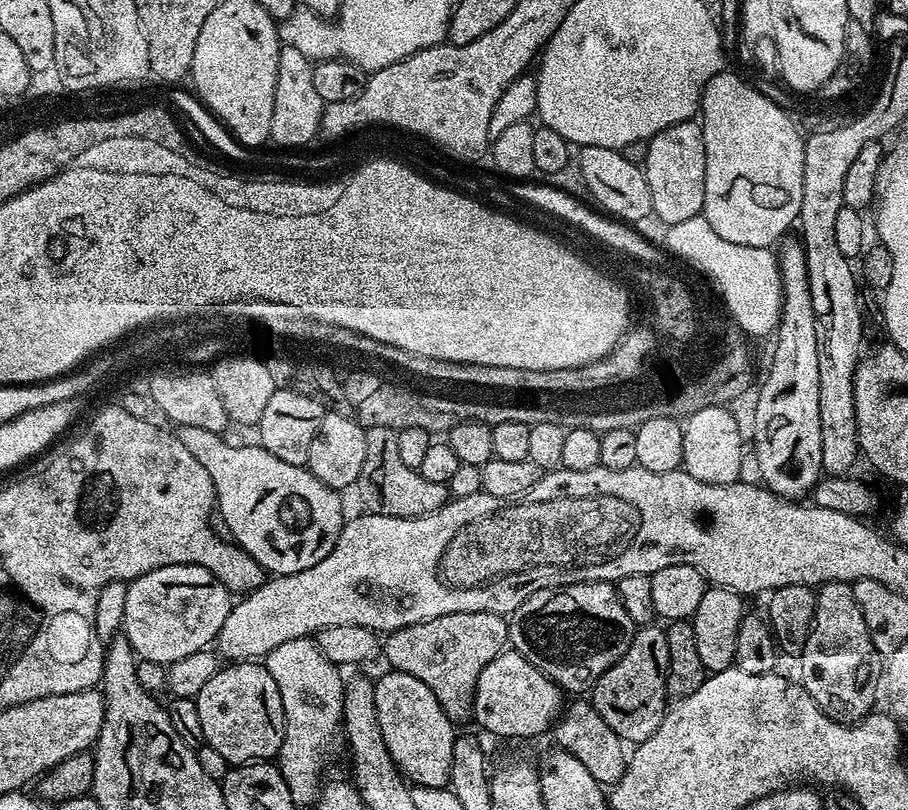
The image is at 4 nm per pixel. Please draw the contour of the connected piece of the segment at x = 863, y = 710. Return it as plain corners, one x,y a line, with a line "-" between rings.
830,582
819,585
815,589
816,609
812,619
812,628
804,643
804,648
798,654
800,660
800,676
798,682
807,694
830,718
844,724
855,724
873,711
878,696
878,657
874,642
870,642
870,630
866,630
866,618
862,618
862,610
858,610
858,602
854,602
852,584

